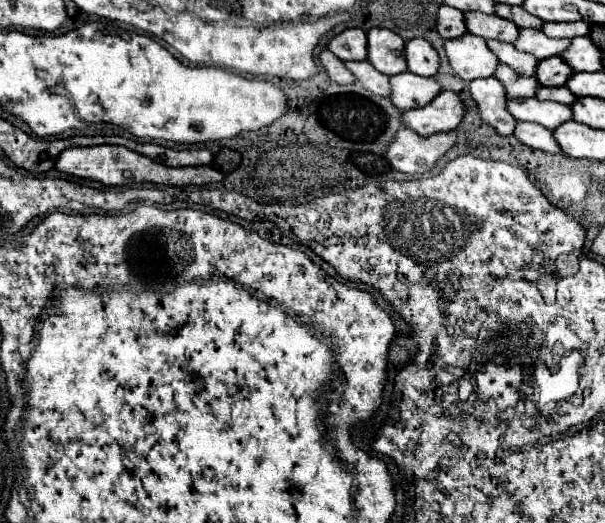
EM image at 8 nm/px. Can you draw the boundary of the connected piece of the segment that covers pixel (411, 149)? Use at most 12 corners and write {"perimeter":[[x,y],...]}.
{"perimeter":[[399,129],[385,159],[401,173],[425,173],[453,147],[455,131],[421,137]]}

